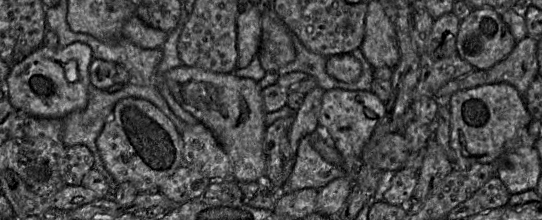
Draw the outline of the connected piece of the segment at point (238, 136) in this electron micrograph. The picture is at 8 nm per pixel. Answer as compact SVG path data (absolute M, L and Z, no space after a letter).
M186 65L167 71L165 78L179 105L213 133L229 157L235 181L239 184L261 182L266 176L263 140L267 127L264 123L266 113L263 106L262 89L258 83L250 78L237 77L234 73L215 73Z

